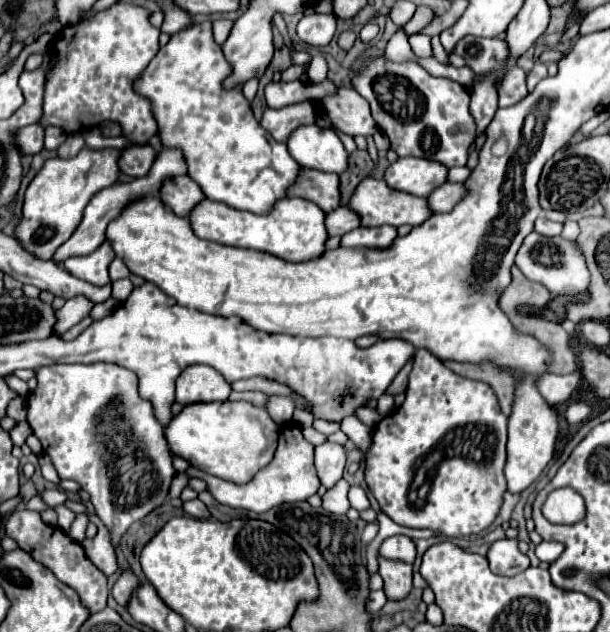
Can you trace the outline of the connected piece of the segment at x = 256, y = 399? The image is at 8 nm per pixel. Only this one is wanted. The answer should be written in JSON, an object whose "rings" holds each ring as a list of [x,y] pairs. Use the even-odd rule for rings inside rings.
{"rings":[[[232,391],[230,394],[232,400],[248,400],[254,405],[259,407],[265,407],[268,396],[262,392],[249,391],[249,392],[235,392]]]}

